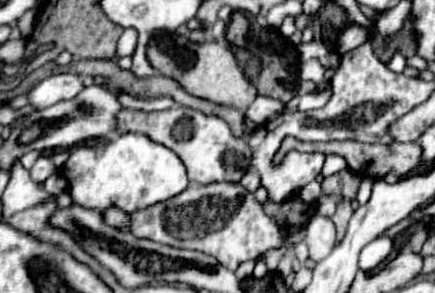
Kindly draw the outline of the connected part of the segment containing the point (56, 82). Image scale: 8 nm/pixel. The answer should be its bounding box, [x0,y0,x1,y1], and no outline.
[29,74,83,110]

